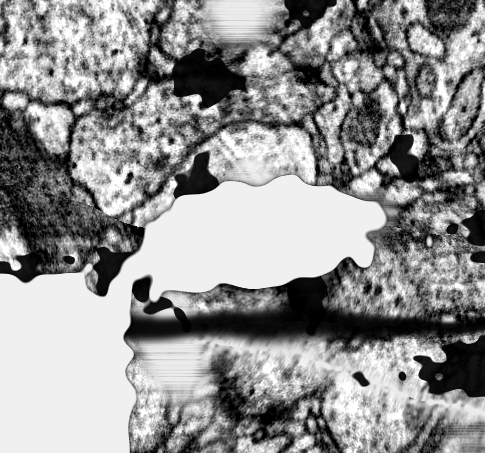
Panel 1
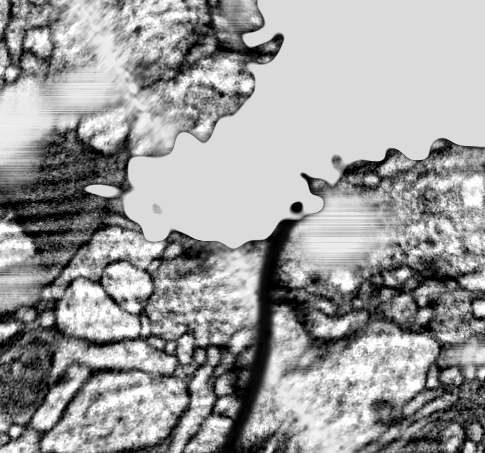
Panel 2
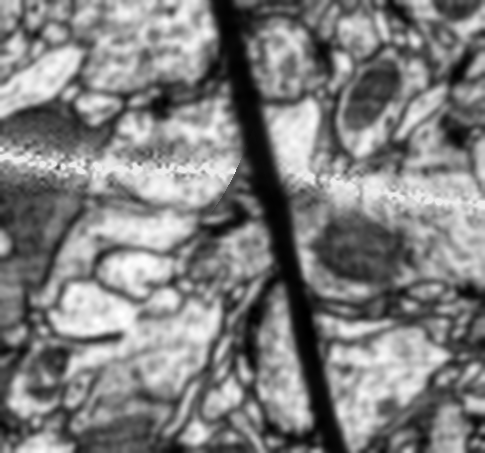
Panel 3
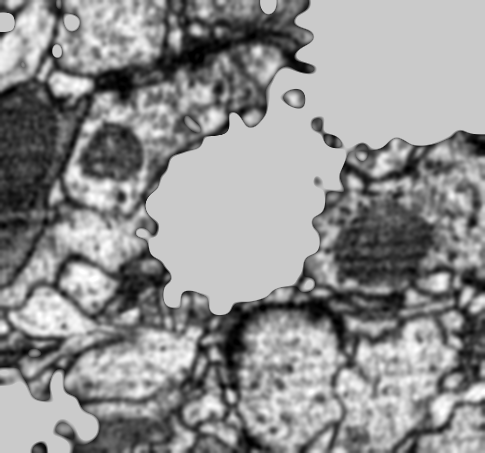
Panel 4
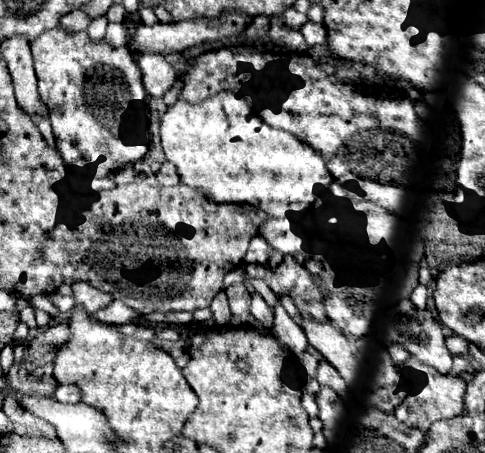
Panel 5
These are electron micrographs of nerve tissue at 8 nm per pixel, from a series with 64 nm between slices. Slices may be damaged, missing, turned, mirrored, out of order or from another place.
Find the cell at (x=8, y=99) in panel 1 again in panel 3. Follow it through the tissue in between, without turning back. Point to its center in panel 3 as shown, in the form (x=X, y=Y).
(x=70, y=94)

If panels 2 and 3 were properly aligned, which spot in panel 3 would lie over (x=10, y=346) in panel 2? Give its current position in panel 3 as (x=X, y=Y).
(x=18, y=357)

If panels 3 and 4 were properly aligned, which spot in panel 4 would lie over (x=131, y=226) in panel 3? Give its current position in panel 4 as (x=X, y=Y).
(x=87, y=239)

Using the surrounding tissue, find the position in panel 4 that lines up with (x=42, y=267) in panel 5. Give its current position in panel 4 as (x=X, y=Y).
(x=477, y=249)

